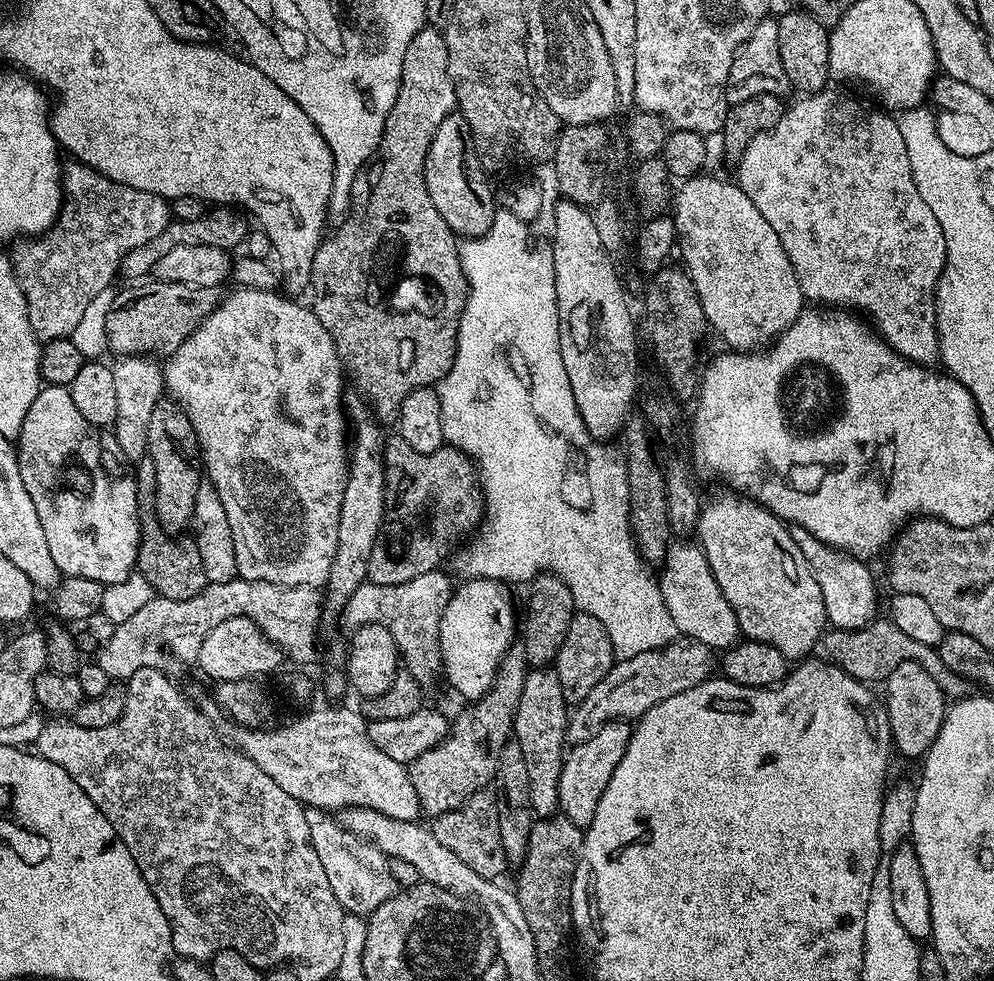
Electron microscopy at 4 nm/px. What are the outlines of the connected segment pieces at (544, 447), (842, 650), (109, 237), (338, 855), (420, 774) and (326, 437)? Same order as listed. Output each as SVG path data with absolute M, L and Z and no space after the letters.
M500 210L497 211L494 222L486 234L465 239L459 245L460 265L464 271L464 279L468 281L468 299L464 302L460 325L456 327L456 357L450 370L440 381L438 391L445 441L451 447L462 449L475 464L476 471L480 474L486 519L479 525L478 531L471 537L473 540L468 545L465 543L459 550L451 553L450 572L453 577L460 576L461 581L498 580L509 586L515 584L524 586L541 572L552 572L555 576L560 576L562 582L566 582L566 586L570 586L570 594L574 598L577 609L598 618L598 622L606 626L606 634L610 634L613 657L617 661L630 659L636 654L666 647L677 639L678 633L674 626L674 618L670 618L670 610L666 610L666 602L660 593L657 577L644 557L640 555L636 548L636 539L632 537L632 499L630 482L626 478L626 459L619 447L608 448L612 446L595 440L586 430L578 414L578 406L574 402L574 390L570 390L570 378L566 378L566 366L562 366L552 250L547 243L535 244L532 241L532 232L528 228L531 227L525 221L514 218L514 214Z
M877 618L867 628L858 630L832 628L825 631L822 637L823 648L825 652L823 655L831 663L836 664L854 679L862 680L869 686L876 686L887 680L890 674L894 674L894 670L898 666L902 666L902 662L918 662L918 666L922 666L922 670L926 670L926 674L930 674L930 678L934 678L934 682L938 682L945 697L964 698L970 692L968 681L963 680L958 674L954 674L954 670L950 670L950 666L946 666L946 662L942 662L936 648L922 646L922 642L914 642L914 638L902 634L902 630L898 630L898 626L888 618Z
M68 163L72 164L65 168L63 165L62 175L59 177L62 199L56 221L47 232L31 238L17 239L10 248L12 273L18 278L18 286L22 286L22 294L26 298L30 330L34 330L37 340L41 342L69 339L77 328L86 305L97 294L102 294L102 290L113 287L112 279L118 276L120 264L126 254L158 238L174 219L169 201L164 197L114 182L109 176L98 174L87 164Z
M308 808L306 811L306 826L310 826L310 842L318 854L318 862L322 862L322 870L326 870L326 878L330 880L330 890L334 890L334 898L344 907L345 913L353 916L367 917L382 902L395 896L398 885L394 882L394 874L390 874L389 857L382 850L378 850L370 842L350 834L340 825L335 815L329 814L323 808Z
M514 642L506 654L502 654L492 689L486 695L465 703L456 720L454 716L451 721L448 736L407 765L408 777L418 794L425 817L435 818L454 810L493 783L499 755L513 735L512 723L518 710L518 698L522 698L522 686L529 671L526 646L523 642Z
M237 287L235 291L229 296L227 293L216 305L216 309L186 338L186 342L167 357L168 364L166 360L163 365L164 387L167 395L181 404L190 418L196 440L200 443L202 468L206 473L207 483L218 490L218 498L222 498L222 506L226 506L226 519L230 522L230 534L234 538L239 579L320 590L327 585L330 562L334 562L334 550L338 550L338 518L342 510L342 490L348 477L349 445L346 443L346 408L342 403L346 396L346 372L326 326L318 322L311 307L304 305L303 308L279 291L263 292L241 287Z

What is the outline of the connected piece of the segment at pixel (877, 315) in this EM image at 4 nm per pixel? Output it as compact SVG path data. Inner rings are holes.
M821 90L811 94L804 94L799 97L800 101L796 105L789 107L781 112L779 122L773 128L765 128L762 134L758 134L758 138L754 138L750 142L750 146L746 146L746 154L742 154L742 158L738 161L740 168L734 175L735 183L740 185L740 188L746 194L746 198L750 198L750 202L754 202L754 206L762 213L762 218L766 218L766 222L770 222L770 227L774 229L774 234L778 234L778 242L782 242L782 250L786 250L786 258L790 258L790 262L794 266L794 274L798 278L798 286L802 290L805 301L814 303L816 306L824 306L820 304L833 304L831 307L836 310L857 310L861 308L864 312L869 312L872 315L871 323L874 325L875 331L880 339L885 340L890 347L903 356L905 360L913 364L922 364L932 366L937 363L940 354L940 343L938 342L938 334L936 333L936 287L940 281L940 275L944 269L946 262L946 238L942 234L942 226L938 226L938 218L934 218L934 210L930 210L930 206L926 206L926 202L922 202L922 194L918 194L918 186L914 186L914 174L910 170L910 154L906 154L906 141L902 139L902 130L899 123L895 119L892 120L887 111L881 110L879 107L871 106L867 108L864 104L859 104L852 96L847 96L844 92L828 92L829 90Z

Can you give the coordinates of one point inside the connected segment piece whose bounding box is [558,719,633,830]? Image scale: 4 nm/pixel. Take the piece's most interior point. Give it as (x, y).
(588, 767)

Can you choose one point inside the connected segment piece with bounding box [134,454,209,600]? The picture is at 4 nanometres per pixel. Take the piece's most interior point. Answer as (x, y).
(170, 562)

